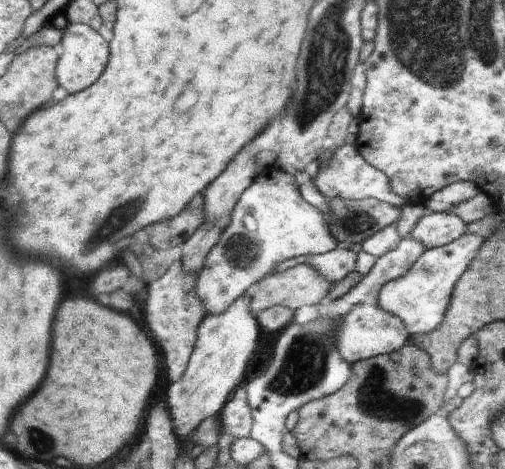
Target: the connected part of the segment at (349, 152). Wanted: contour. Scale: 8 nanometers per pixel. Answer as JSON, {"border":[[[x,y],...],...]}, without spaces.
{"border":[[[345,143],[337,153],[334,153],[328,166],[321,166],[314,184],[328,198],[340,197],[352,201],[373,198],[400,207],[408,203],[408,200],[393,192],[389,185],[389,178],[366,162],[357,151],[356,146],[352,146],[350,143]]]}

